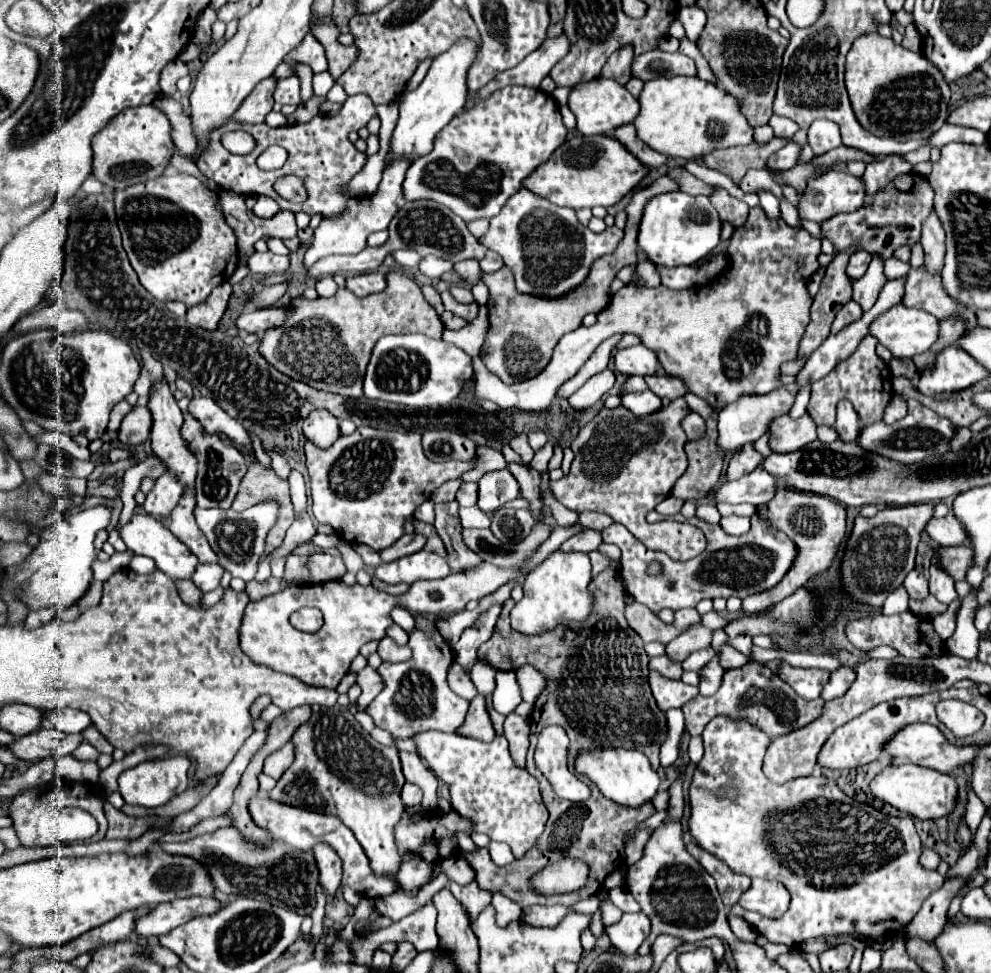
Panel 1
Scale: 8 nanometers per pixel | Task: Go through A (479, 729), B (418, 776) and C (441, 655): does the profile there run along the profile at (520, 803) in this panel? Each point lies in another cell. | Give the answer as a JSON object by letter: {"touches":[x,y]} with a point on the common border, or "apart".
{"A":{"touches":[475,737]},"B":{"touches":[430,767]},"C":{"touches":[433,729]}}

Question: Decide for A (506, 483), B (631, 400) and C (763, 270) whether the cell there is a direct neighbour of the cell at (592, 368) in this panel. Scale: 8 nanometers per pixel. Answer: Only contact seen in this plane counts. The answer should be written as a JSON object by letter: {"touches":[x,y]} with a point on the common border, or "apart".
{"A":"apart","B":"apart","C":{"touches":[586,361]}}

